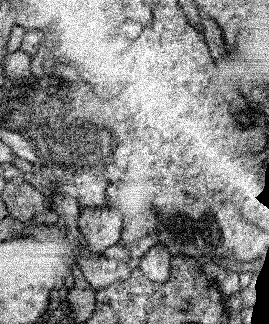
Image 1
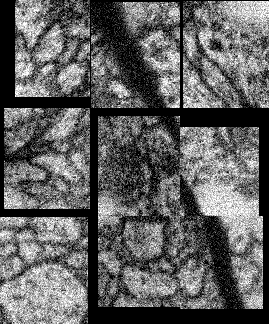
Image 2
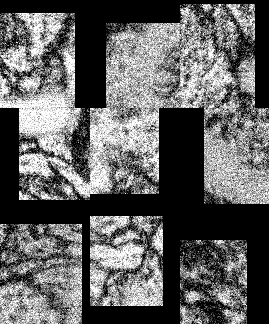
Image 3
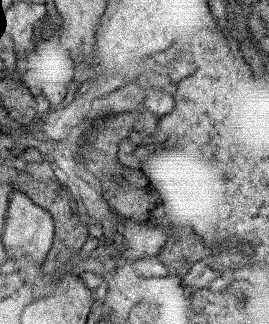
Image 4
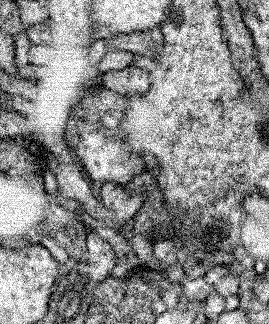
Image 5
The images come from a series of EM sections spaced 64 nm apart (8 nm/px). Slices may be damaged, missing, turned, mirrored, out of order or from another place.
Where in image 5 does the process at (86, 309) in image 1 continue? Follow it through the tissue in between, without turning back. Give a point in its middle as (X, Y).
(102, 260)

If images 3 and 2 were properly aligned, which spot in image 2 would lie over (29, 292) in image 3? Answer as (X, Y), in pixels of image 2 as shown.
(69, 277)

